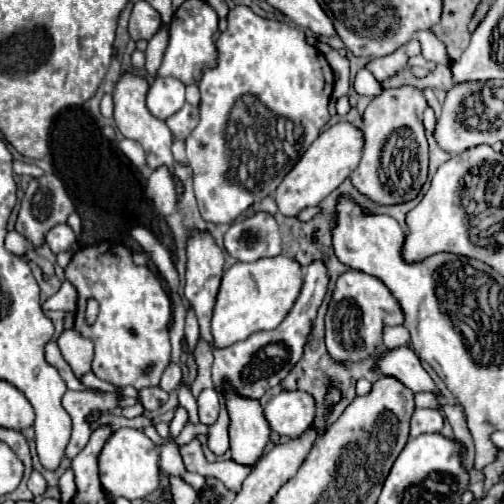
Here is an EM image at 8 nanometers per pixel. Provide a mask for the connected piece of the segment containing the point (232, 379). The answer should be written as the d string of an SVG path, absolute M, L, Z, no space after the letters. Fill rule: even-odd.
M321 260L309 264L309 268L305 268L303 272L303 288L301 288L299 298L295 300L291 312L285 316L285 320L275 330L257 332L245 342L231 344L229 348L223 348L223 350L213 350L213 356L215 356L213 386L221 400L221 412L219 412L219 418L209 426L207 448L215 456L223 456L229 450L229 414L225 406L225 382L233 388L235 394L243 398L251 398L251 400L259 400L269 388L279 384L289 374L289 370L299 362L303 354L303 346L307 344L307 336L311 332L317 308L325 298L327 282L329 280L325 276L325 264L321 264Z

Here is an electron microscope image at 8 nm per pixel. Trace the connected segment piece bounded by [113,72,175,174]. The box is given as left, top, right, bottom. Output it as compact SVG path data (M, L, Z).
M129 72L129 74L123 74L121 80L117 82L115 86L115 92L113 92L113 102L115 102L115 124L119 128L119 132L125 136L125 138L131 138L131 140L137 140L143 150L145 150L145 160L147 160L147 166L151 170L157 170L161 166L167 166L169 172L173 174L173 154L171 154L171 142L173 142L173 136L167 128L167 124L163 120L157 120L145 106L145 96L147 96L147 90L149 90L149 84L145 78L137 76L135 72Z

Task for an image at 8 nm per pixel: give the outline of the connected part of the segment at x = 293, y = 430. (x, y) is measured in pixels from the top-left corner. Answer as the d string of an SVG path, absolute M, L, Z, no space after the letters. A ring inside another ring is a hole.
M281 392L273 396L265 408L263 416L273 432L279 436L299 436L315 420L315 400L307 392Z

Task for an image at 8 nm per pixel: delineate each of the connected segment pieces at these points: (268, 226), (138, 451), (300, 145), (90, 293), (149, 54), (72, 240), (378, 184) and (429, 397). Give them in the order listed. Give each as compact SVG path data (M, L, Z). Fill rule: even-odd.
M265 212L233 224L225 234L225 248L233 258L241 262L273 258L283 252L277 222Z
M133 428L117 430L103 446L99 454L101 484L115 498L123 496L127 500L145 498L159 488L159 452L157 446L141 432Z
M247 6L229 12L229 26L217 40L219 64L199 82L199 124L187 138L187 158L193 168L199 212L207 222L233 222L249 206L273 194L311 142L329 122L327 104L333 90L333 70L325 56L305 42L299 28L265 20Z
M87 246L73 254L69 266L65 268L65 278L75 284L79 292L77 302L77 318L75 330L79 330L85 338L93 340L95 344L95 358L93 358L93 372L115 386L133 386L137 390L157 386L161 380L163 370L171 362L171 344L169 344L169 322L171 322L171 300L159 282L159 278L147 268L137 266L131 260L131 252L125 246ZM95 298L99 302L99 314L93 324L85 322L87 300Z
M161 26L159 32L149 40L149 46L145 50L145 70L149 76L157 74L167 44L169 44L169 28Z
M59 224L47 232L47 246L57 254L57 252L67 252L71 246L77 244L77 238L73 230L67 224Z
M401 86L391 88L379 94L363 114L365 132L365 150L359 166L351 172L353 186L367 196L369 200L387 206L387 204L403 204L421 192L427 182L427 138L423 128L423 110L427 108L427 100L421 88Z
M419 392L419 394L415 394L415 406L417 408L437 408L437 398L429 392Z

